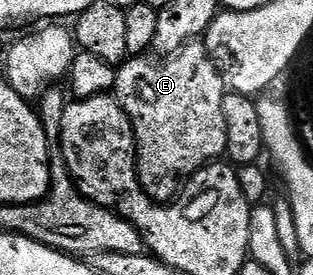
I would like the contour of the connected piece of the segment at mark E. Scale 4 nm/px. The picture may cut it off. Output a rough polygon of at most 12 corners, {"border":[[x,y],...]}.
{"border":[[204,43],[117,68],[145,193],[169,202],[225,156]]}

